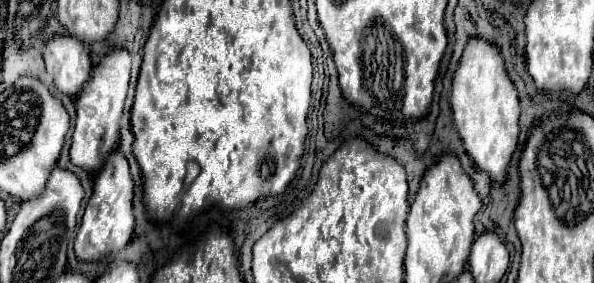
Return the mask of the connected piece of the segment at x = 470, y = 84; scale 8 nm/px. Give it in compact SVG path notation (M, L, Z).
M469 38L453 72L451 86L453 122L467 154L495 182L503 182L509 158L517 148L519 98L515 84L505 72L501 50L487 38Z

